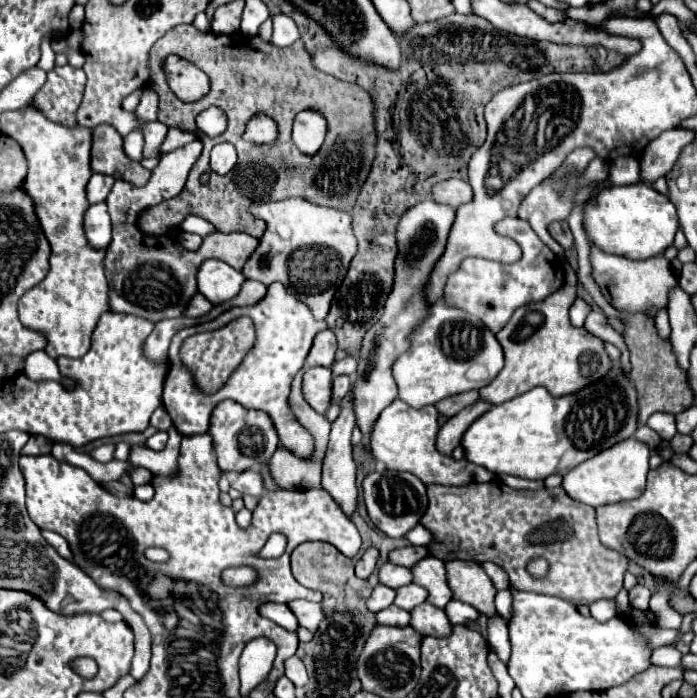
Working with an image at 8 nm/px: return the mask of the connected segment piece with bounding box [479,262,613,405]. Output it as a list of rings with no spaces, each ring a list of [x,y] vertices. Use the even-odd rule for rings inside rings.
[[[567,262],[563,268],[566,269],[566,279],[559,291],[543,301],[519,307],[509,323],[497,333],[497,339],[505,351],[505,367],[491,385],[479,391],[481,399],[499,405],[539,385],[545,387],[553,397],[573,395],[597,379],[603,379],[613,369],[605,343],[599,337],[593,337],[587,329],[577,329],[569,323],[567,311],[575,301],[577,276]]]

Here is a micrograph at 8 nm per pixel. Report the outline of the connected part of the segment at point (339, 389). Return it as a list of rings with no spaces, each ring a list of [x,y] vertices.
[[[347,375],[335,377],[333,389],[331,389],[331,403],[339,403],[347,395],[349,389],[351,389],[351,377],[347,377]]]

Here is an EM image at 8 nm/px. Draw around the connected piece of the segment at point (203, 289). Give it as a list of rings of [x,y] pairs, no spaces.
[[[205,259],[197,271],[197,291],[213,305],[233,299],[243,281],[245,277],[241,271],[219,259]]]

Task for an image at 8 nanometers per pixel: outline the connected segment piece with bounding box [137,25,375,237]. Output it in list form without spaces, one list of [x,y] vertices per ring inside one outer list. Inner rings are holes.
[[[177,25],[151,47],[149,69],[149,83],[159,95],[157,117],[161,123],[199,135],[195,115],[209,105],[217,105],[227,113],[229,127],[223,135],[215,139],[205,135],[199,137],[203,141],[203,153],[193,165],[183,191],[177,197],[153,205],[139,215],[137,225],[143,233],[163,235],[165,229],[177,227],[187,215],[197,215],[213,223],[217,231],[243,231],[247,235],[259,237],[263,235],[265,227],[263,223],[257,223],[257,219],[249,213],[249,207],[261,201],[267,203],[289,197],[303,197],[315,205],[351,211],[359,195],[359,187],[367,179],[371,159],[375,157],[375,135],[371,135],[371,131],[375,129],[371,119],[371,99],[361,87],[335,81],[335,77],[315,71],[311,67],[311,57],[307,57],[301,41],[279,49],[271,43],[261,41],[259,37],[247,37],[243,33],[215,35],[199,33],[193,25]],[[171,53],[193,63],[209,77],[211,91],[203,99],[195,103],[183,103],[171,93],[163,75],[163,59]],[[307,107],[315,109],[327,119],[327,139],[313,157],[295,149],[291,141],[293,119],[299,111]],[[255,113],[267,113],[279,125],[279,139],[271,147],[253,147],[251,143],[241,139],[245,123]],[[223,141],[233,143],[239,155],[237,165],[225,177],[209,173],[209,151],[215,143]],[[203,173],[209,173],[209,183],[201,183]]]

